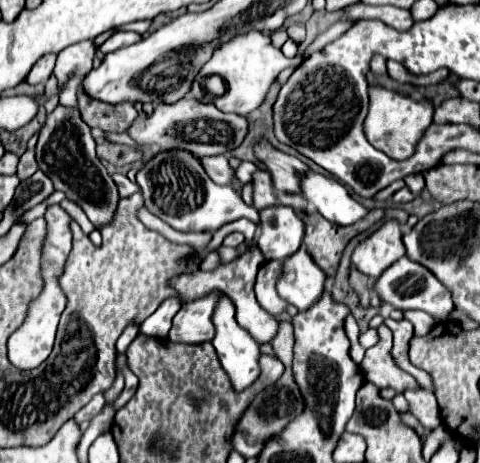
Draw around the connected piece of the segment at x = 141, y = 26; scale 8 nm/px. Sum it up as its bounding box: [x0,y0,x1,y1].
[116,20,152,34]

